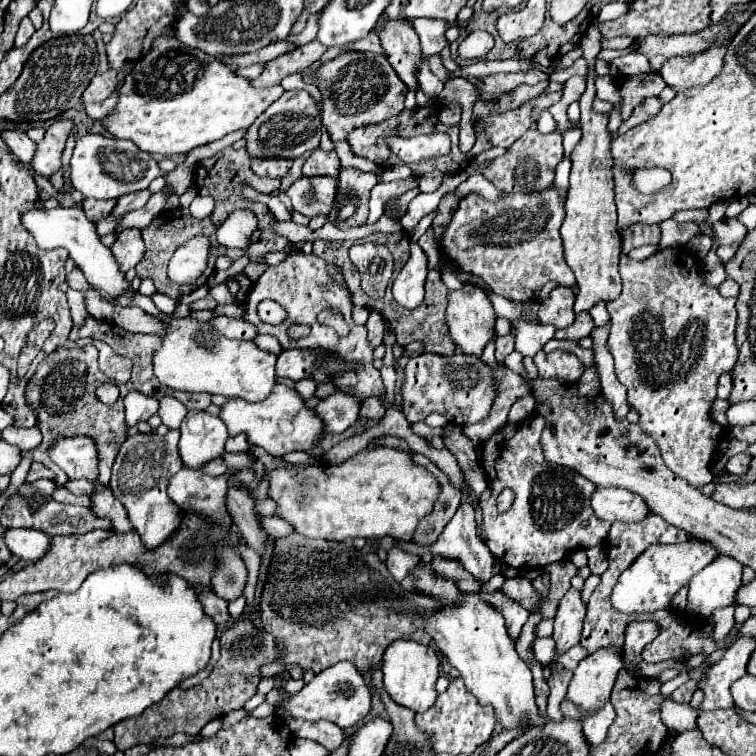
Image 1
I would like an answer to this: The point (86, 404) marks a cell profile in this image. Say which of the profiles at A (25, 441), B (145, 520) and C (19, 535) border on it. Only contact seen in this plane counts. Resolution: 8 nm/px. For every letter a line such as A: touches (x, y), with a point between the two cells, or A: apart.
A: touches (41, 440)
B: touches (114, 461)
C: apart

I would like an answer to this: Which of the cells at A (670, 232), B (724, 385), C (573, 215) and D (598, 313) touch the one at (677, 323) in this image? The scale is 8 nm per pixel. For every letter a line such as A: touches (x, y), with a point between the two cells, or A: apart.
A: touches (672, 247)
B: touches (717, 382)
C: touches (621, 281)
D: touches (608, 313)

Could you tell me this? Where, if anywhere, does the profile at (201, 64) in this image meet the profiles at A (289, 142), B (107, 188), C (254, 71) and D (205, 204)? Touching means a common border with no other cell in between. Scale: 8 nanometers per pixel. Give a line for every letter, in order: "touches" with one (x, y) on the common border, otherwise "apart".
A: touches (266, 109)
B: touches (133, 143)
C: touches (240, 75)
D: apart

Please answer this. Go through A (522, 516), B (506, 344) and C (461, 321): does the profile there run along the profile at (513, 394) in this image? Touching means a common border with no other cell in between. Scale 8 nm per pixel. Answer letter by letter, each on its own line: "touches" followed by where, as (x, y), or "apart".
A: touches (493, 433)
B: touches (494, 353)
C: touches (485, 346)

